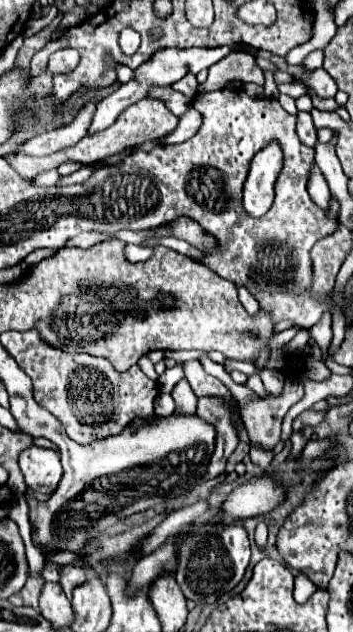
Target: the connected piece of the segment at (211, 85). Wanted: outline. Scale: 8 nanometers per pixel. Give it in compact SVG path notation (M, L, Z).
M244 49L230 51L222 61L214 63L208 69L206 83L198 85L198 93L210 93L222 89L228 81L238 83L258 83L264 85L264 71L256 65L256 57Z

